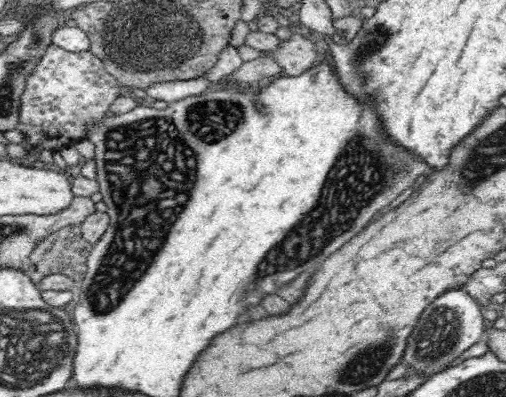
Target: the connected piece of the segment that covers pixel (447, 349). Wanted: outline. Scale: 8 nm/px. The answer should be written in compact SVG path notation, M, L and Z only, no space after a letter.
M464 287L446 290L421 313L413 334L409 336L402 363L412 366L415 372L423 373L425 377L445 370L449 362L483 339L485 325L481 309Z

